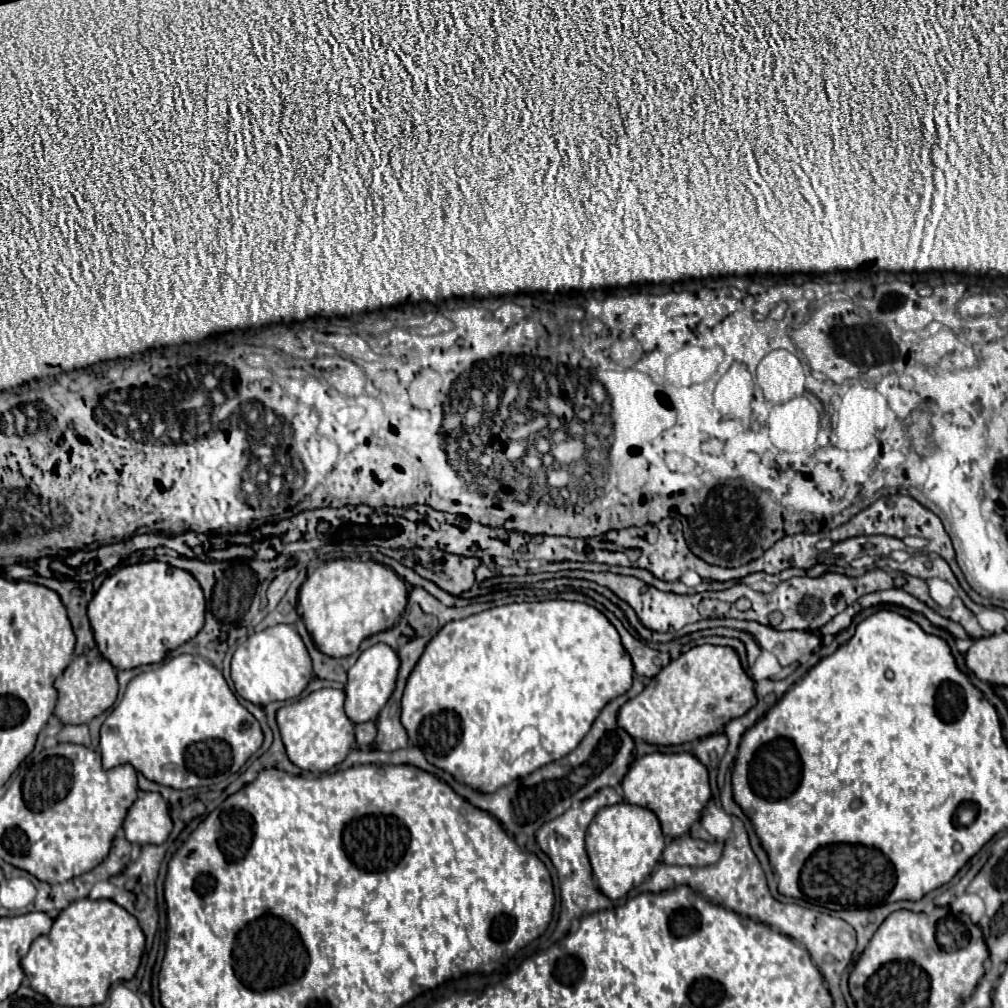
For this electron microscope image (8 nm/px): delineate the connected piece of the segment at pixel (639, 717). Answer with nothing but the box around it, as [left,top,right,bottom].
[617,645,757,747]

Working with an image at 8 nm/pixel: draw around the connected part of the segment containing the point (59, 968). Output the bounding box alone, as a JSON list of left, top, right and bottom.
[21,899,145,1007]

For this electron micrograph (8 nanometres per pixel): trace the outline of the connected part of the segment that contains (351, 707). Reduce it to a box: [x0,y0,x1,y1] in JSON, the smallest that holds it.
[345,643,397,723]

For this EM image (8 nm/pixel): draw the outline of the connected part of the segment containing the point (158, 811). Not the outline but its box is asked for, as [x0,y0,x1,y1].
[123,793,173,843]

